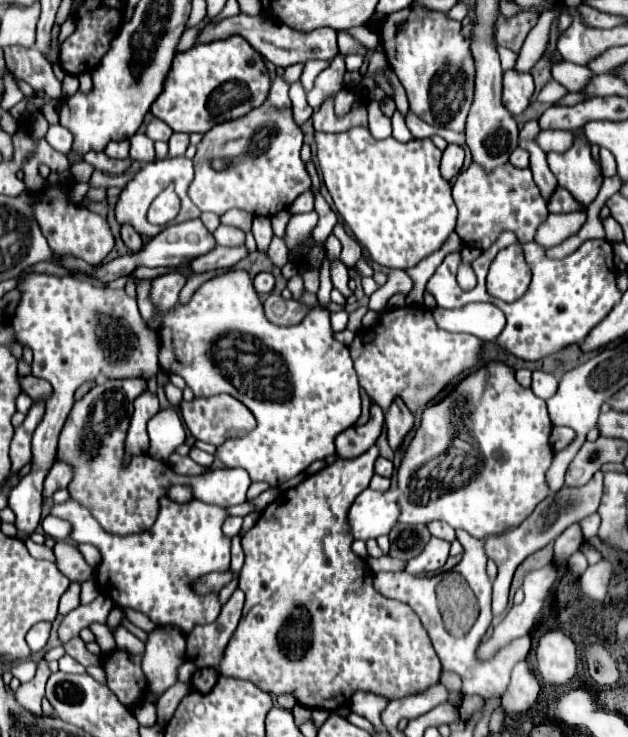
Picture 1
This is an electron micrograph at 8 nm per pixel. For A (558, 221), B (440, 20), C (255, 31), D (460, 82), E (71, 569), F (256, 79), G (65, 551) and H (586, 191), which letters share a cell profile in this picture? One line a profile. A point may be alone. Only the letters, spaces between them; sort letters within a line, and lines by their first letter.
A
B D
C
E G
F
H

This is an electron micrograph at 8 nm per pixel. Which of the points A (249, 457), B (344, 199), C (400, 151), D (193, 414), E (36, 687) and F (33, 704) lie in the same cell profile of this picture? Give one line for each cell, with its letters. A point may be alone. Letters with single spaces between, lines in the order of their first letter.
A
B C
D
E F

